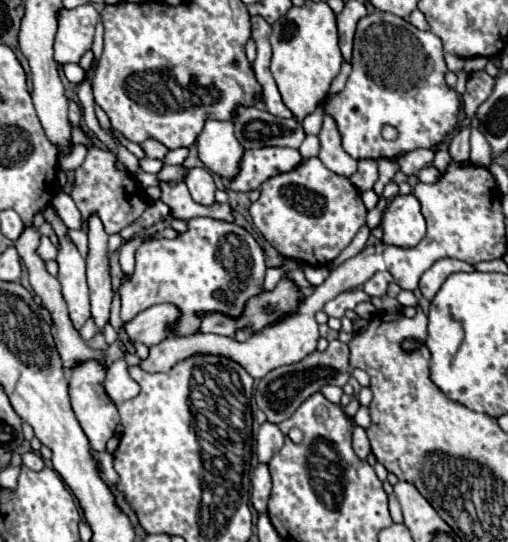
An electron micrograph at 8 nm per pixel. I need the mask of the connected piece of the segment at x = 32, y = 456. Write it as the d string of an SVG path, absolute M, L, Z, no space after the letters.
M29 451L29 453L23 455L23 465L29 467L29 469L33 469L33 471L41 471L43 469L43 459L41 459L39 453Z

